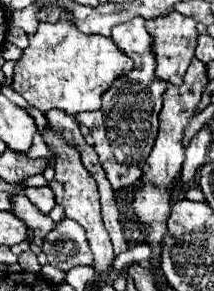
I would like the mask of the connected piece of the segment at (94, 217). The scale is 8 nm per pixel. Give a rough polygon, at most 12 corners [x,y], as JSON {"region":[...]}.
{"region":[[50,129],[56,203],[78,221],[94,253],[94,271],[112,273],[112,243],[100,195],[80,155]]}

